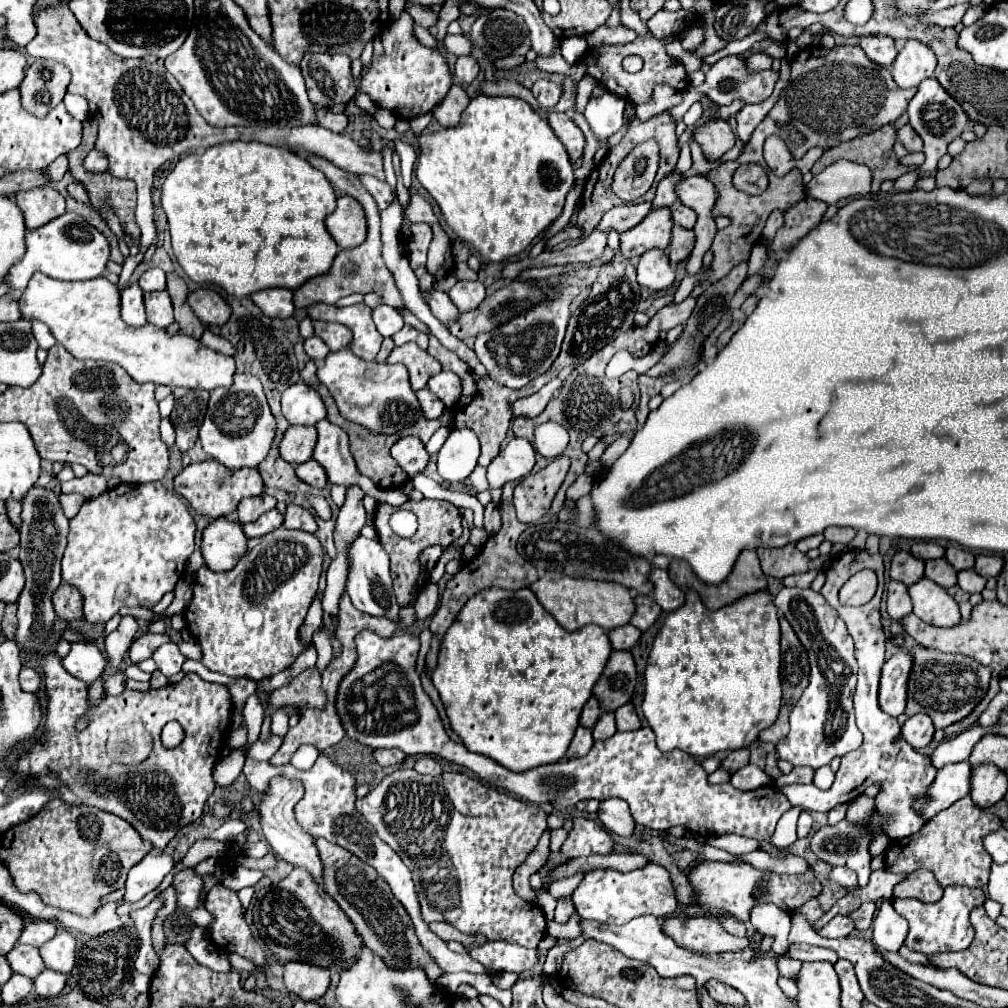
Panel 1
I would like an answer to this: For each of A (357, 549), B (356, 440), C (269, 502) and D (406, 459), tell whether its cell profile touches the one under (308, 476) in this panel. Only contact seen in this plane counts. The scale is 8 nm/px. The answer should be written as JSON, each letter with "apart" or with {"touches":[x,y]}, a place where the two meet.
{"A":"apart","B":"apart","C":"apart","D":"apart"}

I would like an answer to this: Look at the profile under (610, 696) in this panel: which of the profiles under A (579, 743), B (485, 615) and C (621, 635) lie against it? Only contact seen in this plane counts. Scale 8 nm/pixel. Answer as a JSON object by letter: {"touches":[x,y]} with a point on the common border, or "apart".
{"A":"apart","B":{"touches":[602,671]},"C":{"touches":[622,649]}}

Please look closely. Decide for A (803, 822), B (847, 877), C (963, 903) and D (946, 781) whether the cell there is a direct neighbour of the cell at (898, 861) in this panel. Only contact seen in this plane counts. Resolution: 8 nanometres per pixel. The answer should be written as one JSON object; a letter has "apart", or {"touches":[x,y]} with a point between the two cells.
{"A":"apart","B":"apart","C":{"touches":[964,885]},"D":{"touches":[946,808]}}

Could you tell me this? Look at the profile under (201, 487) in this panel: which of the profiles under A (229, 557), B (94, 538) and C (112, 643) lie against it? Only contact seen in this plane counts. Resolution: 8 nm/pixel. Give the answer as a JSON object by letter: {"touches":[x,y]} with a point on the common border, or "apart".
{"A":{"touches":[219,517]},"B":{"touches":[184,500]},"C":"apart"}

